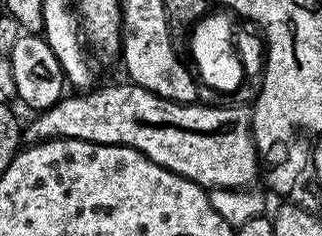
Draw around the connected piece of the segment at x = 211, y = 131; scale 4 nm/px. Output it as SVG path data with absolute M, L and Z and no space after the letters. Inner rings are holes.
M126 85L103 86L100 90L91 88L86 92L71 92L71 95L68 93L47 110L38 111L28 126L26 123L21 134L22 141L34 144L54 138L72 138L96 142L102 146L128 146L141 152L149 160L161 164L161 168L169 168L169 172L177 172L177 176L185 176L204 188L247 188L252 185L250 182L255 177L260 177L261 161L251 138L251 119L242 105L171 102L140 86Z

